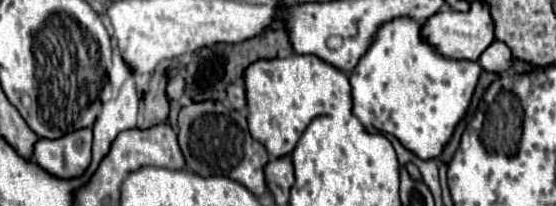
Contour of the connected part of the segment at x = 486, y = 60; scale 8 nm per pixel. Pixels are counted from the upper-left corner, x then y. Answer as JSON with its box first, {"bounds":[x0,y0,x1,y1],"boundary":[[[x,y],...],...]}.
{"bounds":[478,40,512,72],"boundary":[[[494,40],[478,58],[478,64],[488,72],[504,72],[510,68],[510,62],[512,62],[510,48],[506,48],[506,44],[502,44],[500,40]]]}

